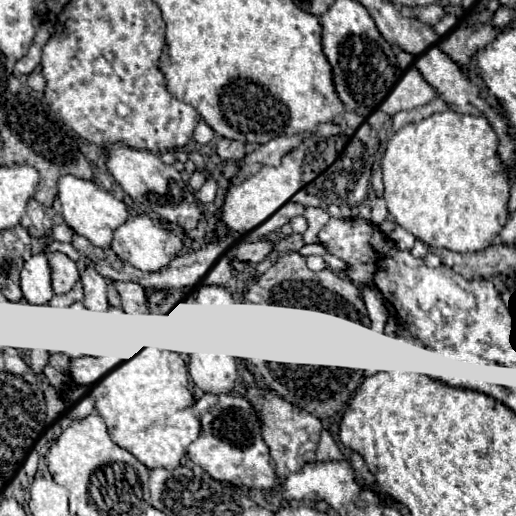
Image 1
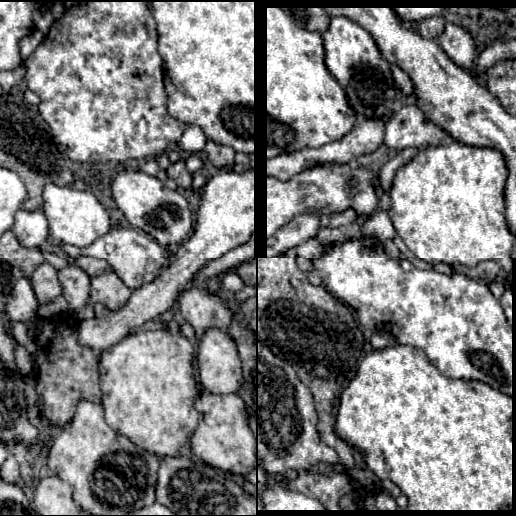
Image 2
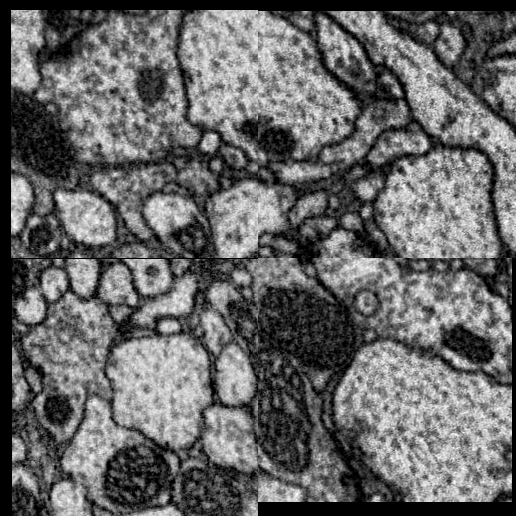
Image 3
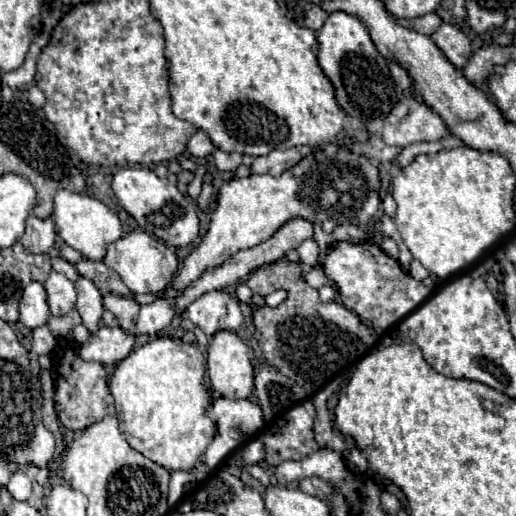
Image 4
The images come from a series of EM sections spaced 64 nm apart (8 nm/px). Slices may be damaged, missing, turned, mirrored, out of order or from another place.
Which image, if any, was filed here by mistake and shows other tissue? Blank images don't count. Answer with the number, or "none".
none

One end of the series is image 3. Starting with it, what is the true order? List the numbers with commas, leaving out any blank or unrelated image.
3, 2, 4, 1

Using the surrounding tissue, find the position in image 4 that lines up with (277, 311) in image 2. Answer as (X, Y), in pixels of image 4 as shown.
(288, 325)

